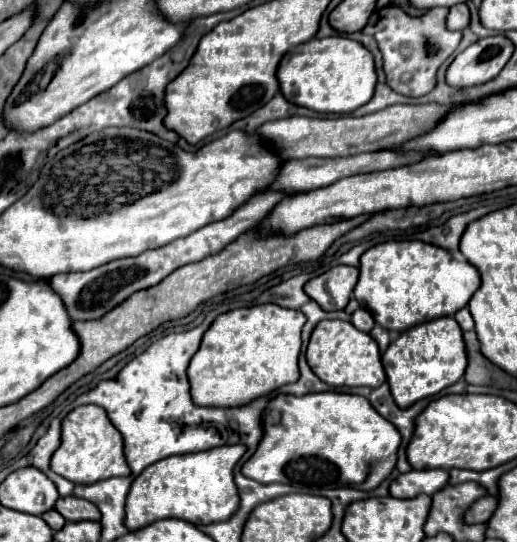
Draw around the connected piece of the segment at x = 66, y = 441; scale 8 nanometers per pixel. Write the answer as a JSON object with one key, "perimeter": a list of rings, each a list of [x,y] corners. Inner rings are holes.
{"perimeter":[[[78,406],[62,420],[62,444],[52,456],[52,470],[74,484],[94,484],[114,476],[130,476],[122,452],[122,436],[112,426],[104,408]]]}

